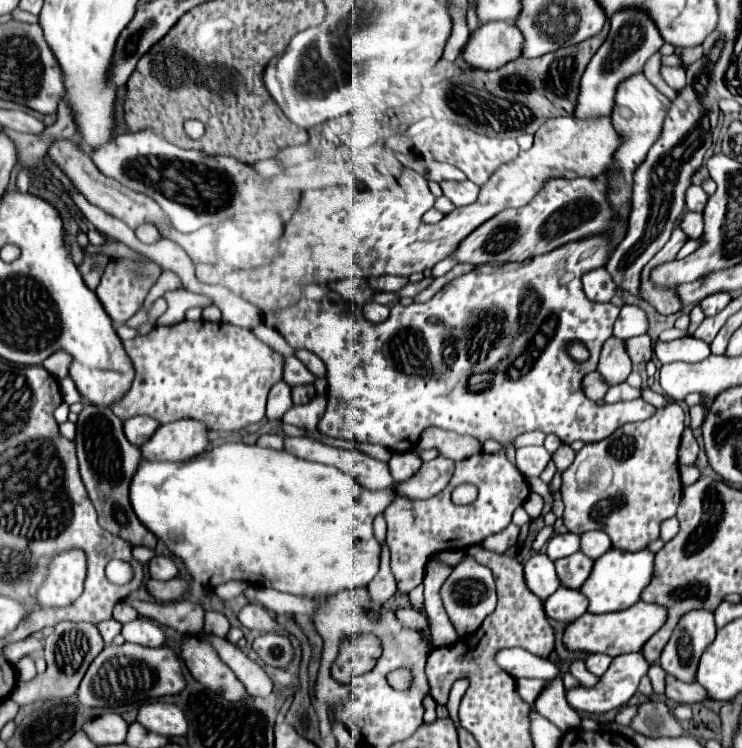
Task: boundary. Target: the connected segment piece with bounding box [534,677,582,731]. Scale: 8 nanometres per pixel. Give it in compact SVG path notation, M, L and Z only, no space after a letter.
M562 677L552 679L548 687L542 691L542 695L534 703L536 711L550 719L554 725L558 725L562 731L570 731L574 727L580 727L582 717L578 711L574 711L566 701L566 691L562 685Z

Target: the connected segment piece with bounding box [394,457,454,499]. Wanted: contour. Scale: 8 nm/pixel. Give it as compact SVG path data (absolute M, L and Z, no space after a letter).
M436 457L432 461L426 461L420 467L420 471L406 483L396 483L394 487L402 497L428 499L440 493L448 485L452 473L454 473L454 461L446 457Z

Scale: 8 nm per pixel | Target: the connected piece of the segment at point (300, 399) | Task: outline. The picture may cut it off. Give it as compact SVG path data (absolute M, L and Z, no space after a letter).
M306 385L306 387L294 387L294 389L292 389L294 405L304 405L304 403L312 401L314 395L316 395L316 391L314 391L312 385Z

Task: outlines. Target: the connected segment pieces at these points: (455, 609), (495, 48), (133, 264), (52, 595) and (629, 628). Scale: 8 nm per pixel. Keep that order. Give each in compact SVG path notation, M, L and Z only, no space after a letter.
M468 555L462 563L458 563L458 567L454 567L452 575L446 579L440 593L442 593L444 609L460 637L474 633L482 625L482 621L496 609L496 585L494 585L492 571L488 567L476 563Z
M504 21L480 25L470 33L462 49L462 59L478 69L498 69L508 61L520 57L522 33Z
M110 259L108 261L102 281L96 289L96 295L116 325L122 325L134 313L140 311L140 307L142 307L150 287L156 283L160 271L162 271L160 265L154 261L132 261L132 259Z
M66 551L52 559L46 583L38 591L42 605L70 605L82 593L86 557L82 551Z
M636 603L624 611L616 611L616 613L604 613L604 615L592 615L592 613L584 613L580 615L576 621L566 625L564 631L564 647L572 653L578 655L594 655L594 653L604 653L610 657L622 655L622 653L632 653L632 651L640 651L642 643L646 643L646 639L650 639L650 635L654 635L662 623L666 621L666 609L658 607L654 603Z

